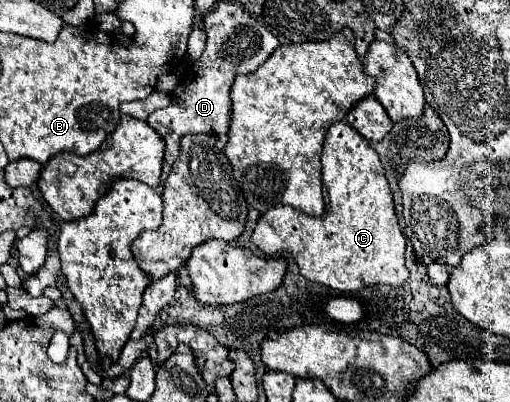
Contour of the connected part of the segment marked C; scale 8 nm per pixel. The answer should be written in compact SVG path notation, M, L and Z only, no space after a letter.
M337 121L329 127L327 139L323 145L323 199L325 213L321 217L309 217L291 206L277 205L269 209L257 221L255 233L251 241L267 255L291 253L297 261L301 275L313 283L327 285L335 291L359 291L365 285L391 285L399 287L409 279L409 271L405 267L405 237L399 229L399 221L395 215L395 203L391 197L391 189L387 185L381 161L365 137L361 137L349 123Z

